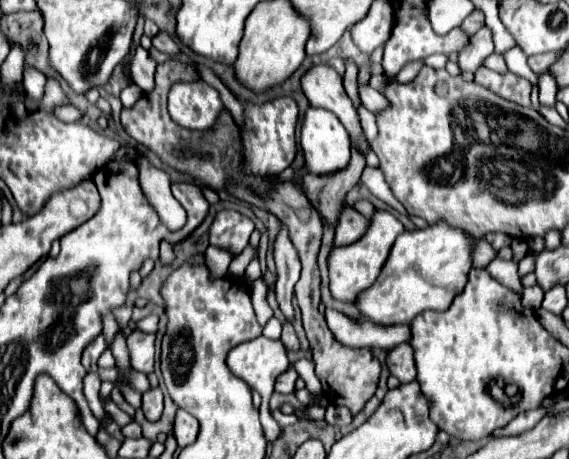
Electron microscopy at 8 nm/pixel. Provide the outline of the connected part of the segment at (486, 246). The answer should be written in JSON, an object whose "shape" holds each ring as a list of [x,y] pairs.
{"shape":[[[484,238],[477,239],[473,247],[472,266],[485,268],[496,254],[495,249]]]}

